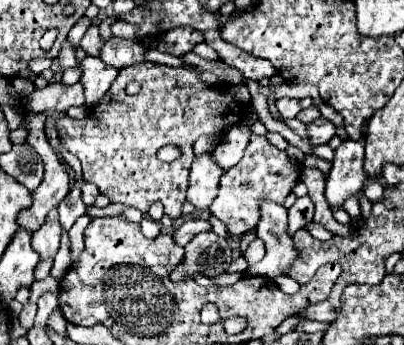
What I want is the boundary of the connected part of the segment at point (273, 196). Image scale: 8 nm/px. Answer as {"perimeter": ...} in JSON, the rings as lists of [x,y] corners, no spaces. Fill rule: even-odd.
{"perimeter":[[[252,135],[244,157],[232,169],[224,171],[220,179],[218,197],[210,205],[210,213],[224,221],[228,233],[234,235],[246,233],[250,229],[256,229],[260,221],[260,203],[262,201],[284,203],[284,199],[294,189],[298,179],[300,179],[300,165],[290,161],[286,151],[278,149],[276,145],[270,145],[266,137]]]}

